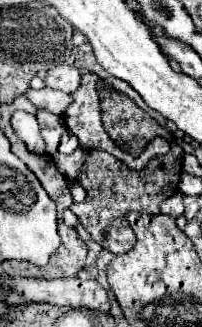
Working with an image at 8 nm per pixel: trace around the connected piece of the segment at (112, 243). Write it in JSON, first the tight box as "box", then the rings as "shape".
{"box":[70,143,184,255],"shape":[[[172,143],[170,153],[158,159],[152,159],[144,171],[132,171],[120,161],[116,161],[110,153],[88,151],[86,161],[78,175],[78,183],[84,187],[86,199],[82,203],[70,205],[72,213],[78,215],[78,221],[84,225],[90,237],[98,245],[102,245],[106,251],[114,255],[122,255],[130,251],[136,239],[134,239],[130,225],[124,219],[124,213],[138,209],[150,215],[158,215],[160,205],[178,191],[178,181],[182,175],[182,155],[184,155],[182,147],[178,143]]]}

